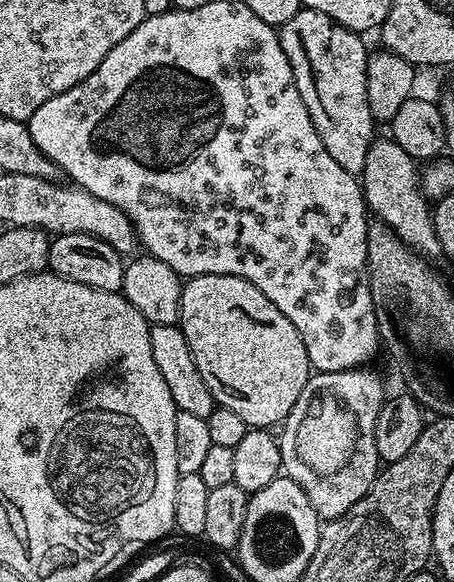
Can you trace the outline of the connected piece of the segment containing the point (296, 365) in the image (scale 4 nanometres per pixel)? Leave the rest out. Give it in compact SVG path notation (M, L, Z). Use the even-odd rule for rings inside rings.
M235 275L188 278L182 284L181 296L183 316L179 324L187 339L187 347L191 347L195 367L199 367L199 375L203 375L203 383L211 387L214 402L227 407L227 411L235 411L235 415L245 420L246 426L280 426L295 407L311 376L307 347L303 347L299 331L295 331L295 323L291 323L291 319L287 319L287 315L283 315L283 311L259 291L259 287Z

